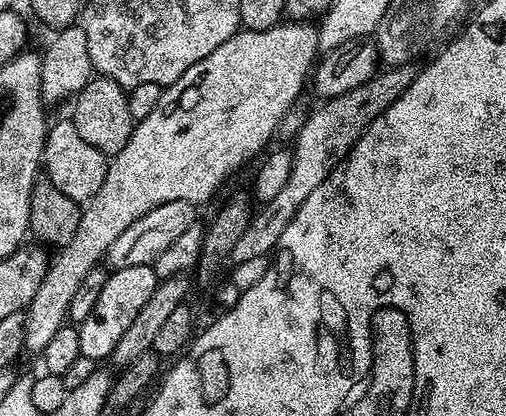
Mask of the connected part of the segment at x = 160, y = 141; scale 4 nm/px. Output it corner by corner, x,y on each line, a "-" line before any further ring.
284,22
282,25
273,29
261,29
260,31
248,31
240,29
235,32
233,37
229,37
229,41
225,41
225,45
217,45
217,49
213,49
213,53
209,53
209,57
201,57
201,61
197,61
197,65
189,65
189,69
185,69
185,73
181,73
181,77
177,77
177,81
173,81
167,87
163,88
161,93
161,101
157,101
157,106
153,108
153,113
149,113
149,117
138,120
135,128
131,131
129,141
125,141
125,149
121,149
116,155
110,156
107,172
105,173
105,181
101,185
101,189
97,189
97,193
82,208
79,227
73,233
73,237
67,244
60,246
57,253
59,256
52,258
47,264
47,272
41,281
41,285
37,285
37,293
33,293
33,301
25,308
25,341
24,348
28,352
42,353
45,345
49,345
49,340
53,338
53,333
57,333
57,329
61,329
68,322
71,302
73,301
73,293
77,293
77,289
81,285
81,281
85,281
85,273
89,273
89,269
100,266
104,262
107,250
111,247
113,241
117,241
117,237
121,237
121,233
125,233
125,229
129,229
129,225
133,225
133,221
137,221
141,217
145,217
145,213
149,213
153,209
157,209
157,205
165,205
169,201
189,201
196,205
207,203
219,191
219,186
238,169
242,163
247,163
267,142
278,132
279,124
283,122
283,118
292,110
291,107
295,103
295,98
303,91
303,83
308,82
309,76
313,71
313,64
316,62
319,50
319,32
310,22

